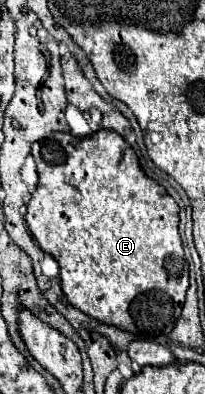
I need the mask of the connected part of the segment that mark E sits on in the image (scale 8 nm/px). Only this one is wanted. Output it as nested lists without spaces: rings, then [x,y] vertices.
[[[97,130],[87,138],[75,138],[75,136],[67,134],[67,132],[55,132],[51,136],[35,142],[33,148],[31,148],[31,154],[33,154],[35,164],[37,164],[39,184],[37,184],[37,190],[33,192],[33,196],[31,196],[29,204],[27,204],[25,218],[27,218],[31,234],[37,238],[41,248],[59,262],[61,288],[63,288],[63,294],[67,296],[67,300],[75,308],[79,308],[81,312],[89,314],[91,318],[95,318],[95,320],[99,320],[103,324],[111,324],[111,326],[117,326],[121,330],[127,330],[133,336],[143,338],[143,340],[153,340],[153,338],[157,338],[161,334],[163,336],[171,334],[173,326],[177,324],[177,318],[181,316],[181,308],[183,308],[183,302],[185,302],[185,292],[189,288],[189,272],[187,272],[187,266],[185,266],[181,236],[179,236],[179,230],[177,230],[177,226],[179,226],[179,206],[177,206],[177,202],[167,194],[167,190],[163,186],[159,186],[157,182],[153,182],[151,178],[147,178],[143,174],[133,148],[119,134],[113,134],[109,130]]]

